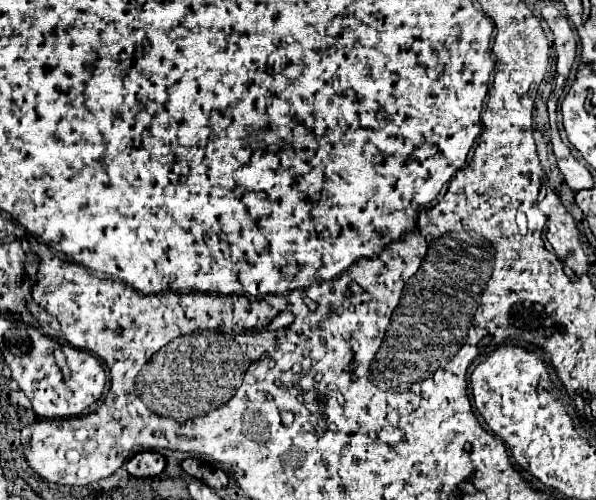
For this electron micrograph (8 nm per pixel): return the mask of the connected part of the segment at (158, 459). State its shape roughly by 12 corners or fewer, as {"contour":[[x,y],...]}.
{"contour":[[138,452],[128,460],[136,478],[156,476],[164,470],[164,456]]}

